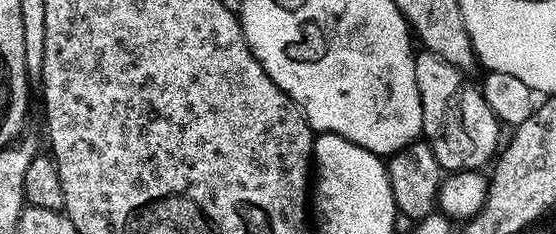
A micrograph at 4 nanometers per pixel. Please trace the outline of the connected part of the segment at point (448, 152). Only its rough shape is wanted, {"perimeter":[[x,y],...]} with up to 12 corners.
{"perimeter":[[414,70],[423,135],[443,171],[477,169],[501,140],[465,71]]}

